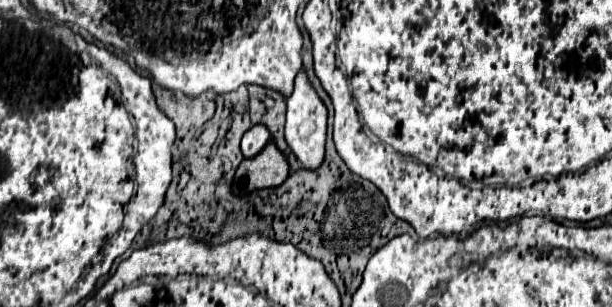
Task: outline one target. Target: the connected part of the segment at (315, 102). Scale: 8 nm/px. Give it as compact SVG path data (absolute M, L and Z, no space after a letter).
M305 67L299 69L299 75L295 77L293 93L287 97L287 123L285 123L285 139L291 147L291 151L297 155L297 159L307 169L317 169L323 161L325 153L325 129L327 129L327 107L313 89Z

